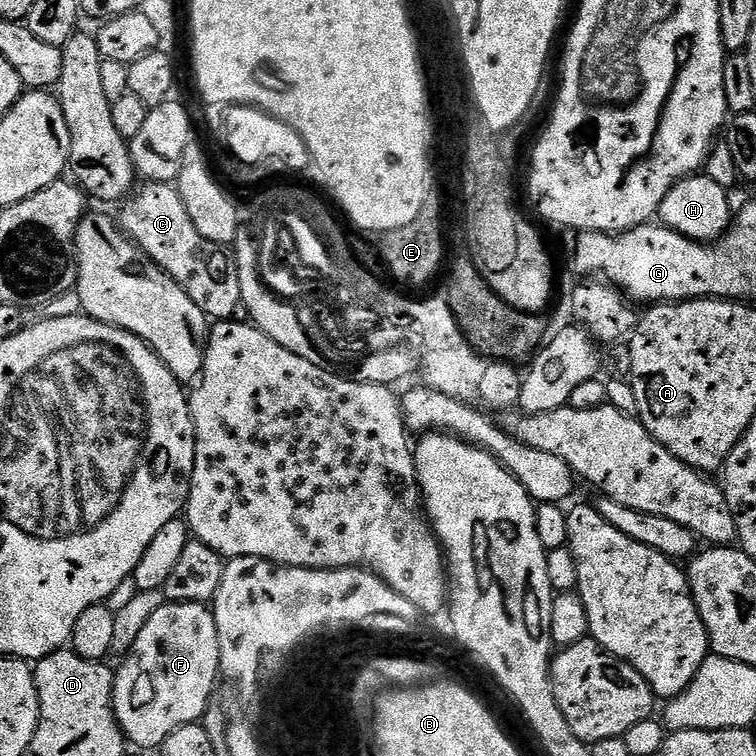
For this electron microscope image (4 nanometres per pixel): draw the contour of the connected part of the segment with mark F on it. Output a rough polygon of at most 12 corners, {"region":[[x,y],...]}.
{"region":[[208,604],[154,611],[115,669],[129,745],[203,721],[220,670]]}

